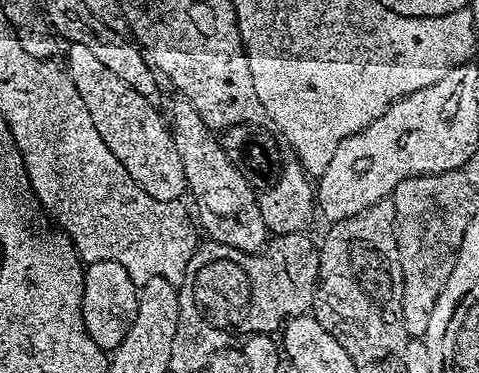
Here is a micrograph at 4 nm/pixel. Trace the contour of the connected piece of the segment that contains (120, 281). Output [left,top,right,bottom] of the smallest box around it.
[84,262,141,352]

